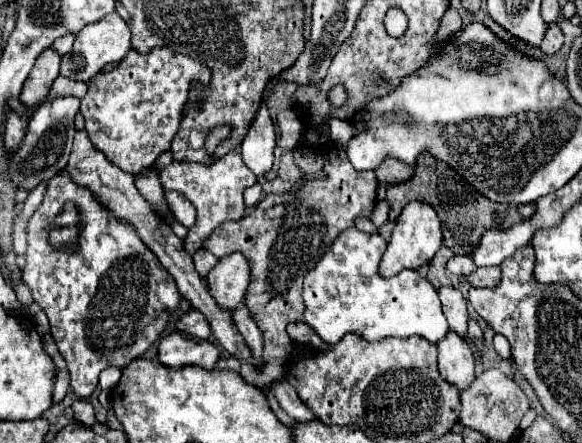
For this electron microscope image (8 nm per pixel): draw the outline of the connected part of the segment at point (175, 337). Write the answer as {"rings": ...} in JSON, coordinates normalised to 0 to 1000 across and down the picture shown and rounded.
{"rings":[[[297,749],[277,767],[270,813],[287,831],[345,826],[363,835],[376,813],[376,786],[356,767],[318,758],[318,749]]]}

